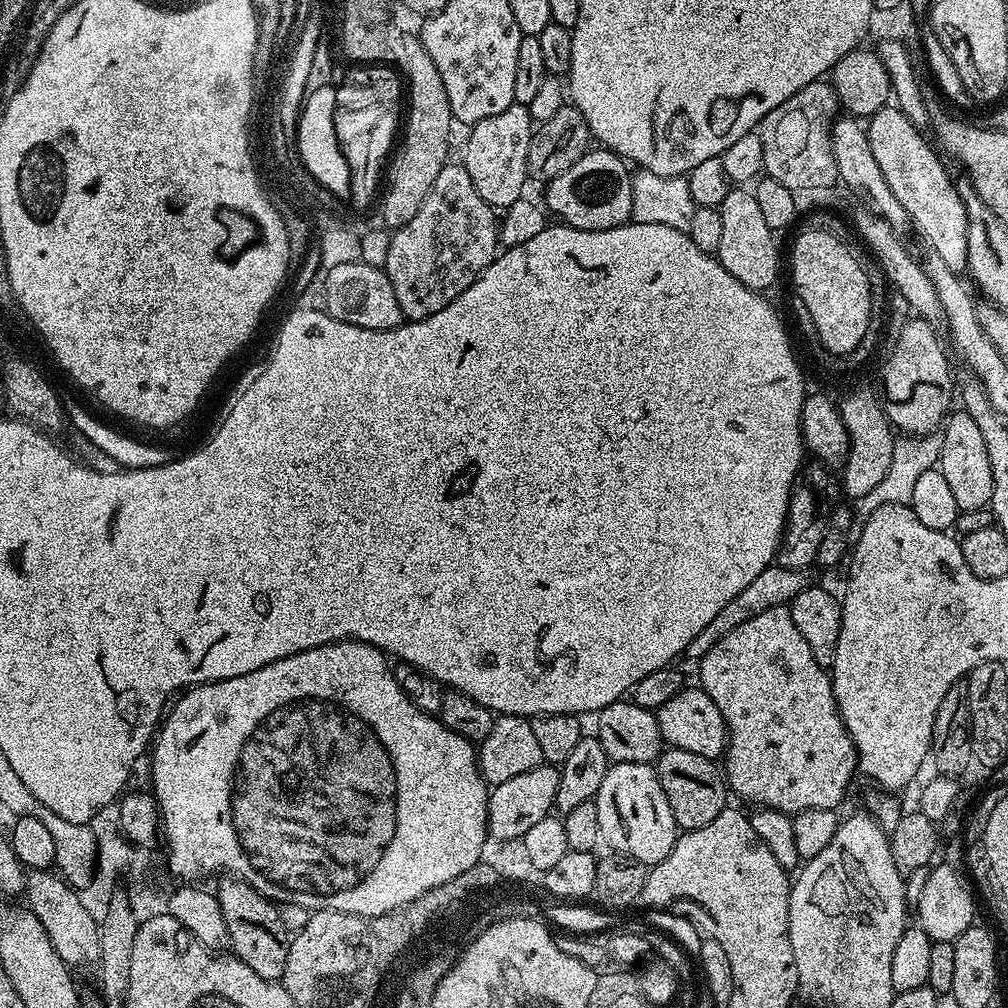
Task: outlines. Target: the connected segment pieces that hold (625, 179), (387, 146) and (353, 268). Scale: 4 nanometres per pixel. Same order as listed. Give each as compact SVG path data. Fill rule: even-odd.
M599 151L585 152L570 170L562 170L562 174L547 181L543 203L552 216L556 215L570 228L591 232L610 230L632 220L632 172L629 165L615 152Z
M372 80L361 88L341 87L334 110L334 130L336 143L350 166L351 203L364 208L376 196L376 183L382 180L382 169L398 136L395 98L388 93L387 86L380 80Z
M361 260L344 262L323 273L322 282L325 309L338 322L350 322L350 326L362 326L362 330L394 330L405 323L402 306L394 295L394 286L383 268L364 264Z

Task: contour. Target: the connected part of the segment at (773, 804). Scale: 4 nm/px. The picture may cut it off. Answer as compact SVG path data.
M781 606L770 610L762 610L762 614L750 618L750 622L742 622L742 626L730 630L730 634L726 634L726 638L719 640L699 660L698 668L700 668L699 687L703 688L706 694L710 694L714 706L718 706L724 724L728 727L728 747L724 749L722 771L733 797L741 796L742 799L756 804L752 806L772 808L776 812L787 812L789 814L795 814L802 810L839 809L841 807L840 803L843 802L844 795L847 794L848 787L852 784L852 775L855 777L858 772L856 747L840 717L829 669L823 668L814 658L814 654L810 654L810 646L806 643L806 638L802 638L802 634L798 634L798 626L794 626L791 611L787 607Z

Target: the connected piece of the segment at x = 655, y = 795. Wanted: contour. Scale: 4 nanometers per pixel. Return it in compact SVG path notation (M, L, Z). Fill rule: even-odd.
M638 762L612 764L606 778L602 778L602 786L598 786L595 801L601 841L605 845L608 843L613 853L633 856L638 863L649 866L662 862L662 858L670 854L670 850L676 844L678 829L674 822L674 810L670 810L670 802L666 802L662 782L658 782L658 774L652 764L639 764Z

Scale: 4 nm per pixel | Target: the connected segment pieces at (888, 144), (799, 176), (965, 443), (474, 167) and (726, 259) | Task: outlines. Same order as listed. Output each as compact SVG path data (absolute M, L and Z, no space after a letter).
M897 106L883 108L867 117L866 131L870 154L874 154L886 186L890 186L894 198L902 202L911 227L920 231L921 238L929 244L927 247L936 252L950 270L963 273L968 267L967 212L953 178L948 177L940 161L941 153L928 145L924 132Z
M823 79L802 86L798 94L777 104L758 125L762 138L764 172L782 182L791 192L803 193L803 188L828 188L837 183L836 162L832 153L832 121L838 115L836 91Z
M956 410L943 421L941 452L938 467L942 478L950 485L961 512L978 511L988 508L994 494L994 474L990 474L990 454L986 454L986 442L978 422L963 410Z
M512 104L502 114L494 114L494 118L482 118L482 122L471 125L468 141L464 144L462 163L466 174L470 174L470 182L474 182L474 190L478 190L478 198L486 202L491 208L505 210L514 202L518 202L525 195L524 183L529 183L528 151L532 141L534 121L523 104Z
M744 186L733 187L720 203L722 218L722 238L718 241L718 250L714 254L742 286L763 293L776 280L776 271L780 268L780 252L776 249L777 233L766 226L762 219L762 209L758 207L755 191Z

